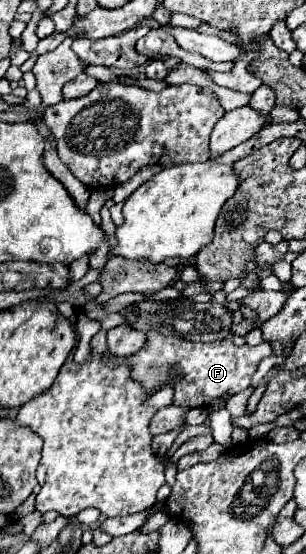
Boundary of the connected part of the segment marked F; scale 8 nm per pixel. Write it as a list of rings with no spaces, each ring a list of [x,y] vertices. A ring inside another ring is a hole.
[[[149,330],[145,348],[127,356],[129,368],[133,378],[143,384],[149,394],[159,392],[161,388],[173,388],[173,404],[175,406],[189,406],[189,408],[203,408],[211,406],[213,400],[233,396],[245,390],[259,366],[259,362],[267,356],[273,356],[273,346],[263,342],[259,346],[235,346],[231,338],[217,340],[217,342],[189,342],[179,336],[163,336],[159,332]]]

